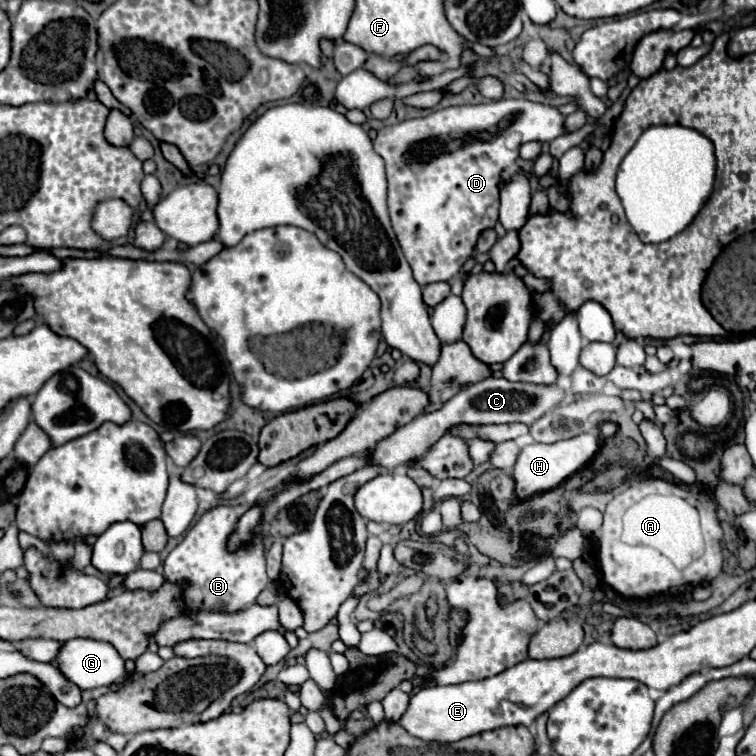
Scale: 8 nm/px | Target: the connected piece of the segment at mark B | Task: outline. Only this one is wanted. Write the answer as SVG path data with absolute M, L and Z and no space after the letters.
M214 507L204 513L200 521L186 533L184 541L168 555L164 561L164 575L168 581L188 579L190 587L184 593L188 611L212 609L220 613L236 613L256 603L256 597L262 589L268 587L266 561L264 561L264 545L262 537L254 537L252 549L240 549L236 553L228 553L224 549L224 541L228 533L236 527L238 517L248 507Z

